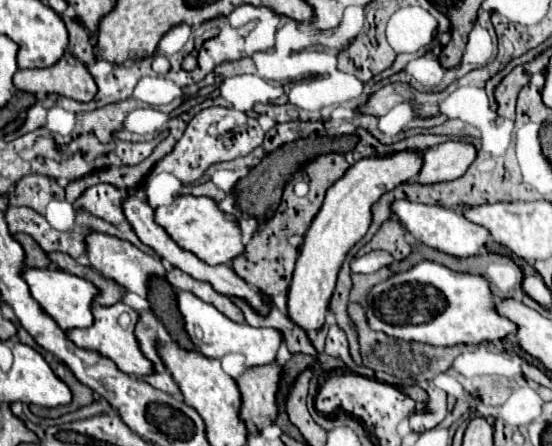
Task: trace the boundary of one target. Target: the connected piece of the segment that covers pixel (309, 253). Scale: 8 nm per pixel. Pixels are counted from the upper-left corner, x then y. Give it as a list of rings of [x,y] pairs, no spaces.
[[[402,151],[392,157],[368,157],[356,161],[342,179],[338,179],[326,193],[326,199],[314,217],[306,245],[298,253],[294,277],[288,289],[288,315],[306,333],[312,333],[324,325],[328,301],[334,293],[338,271],[348,251],[366,235],[372,221],[372,205],[394,187],[414,181],[422,167],[422,153]]]

